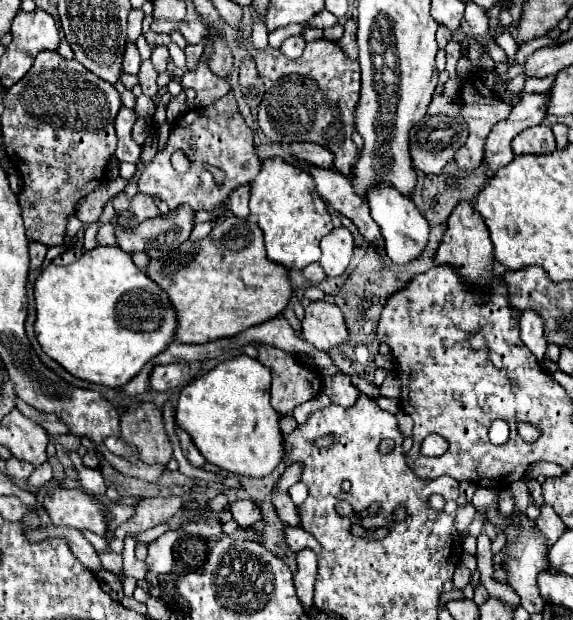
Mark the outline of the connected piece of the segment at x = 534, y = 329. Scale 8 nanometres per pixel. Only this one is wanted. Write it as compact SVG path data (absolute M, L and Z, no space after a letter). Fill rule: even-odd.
M536 312L520 314L520 338L538 360L544 358L548 342L544 340L544 320L540 320L540 314Z

